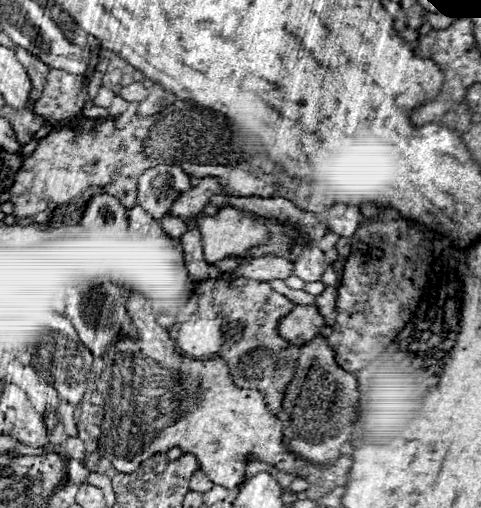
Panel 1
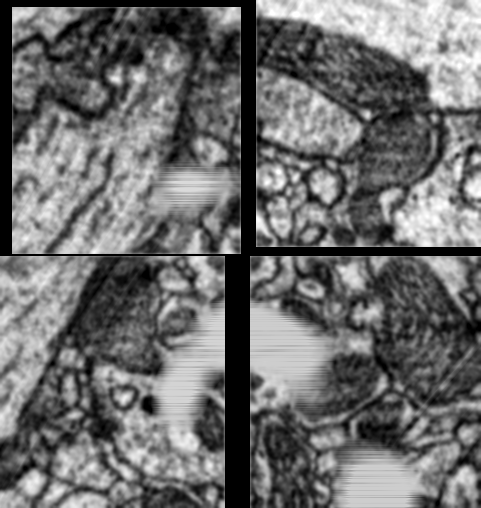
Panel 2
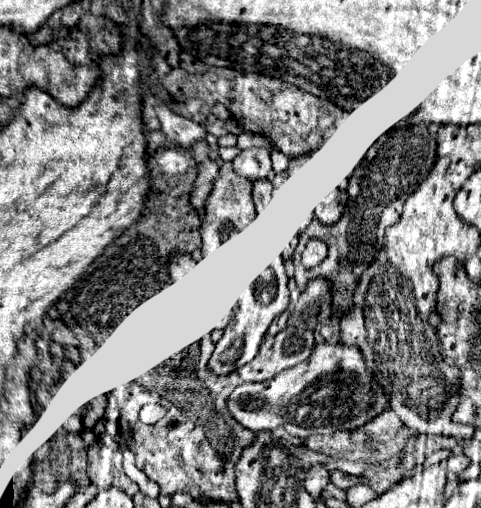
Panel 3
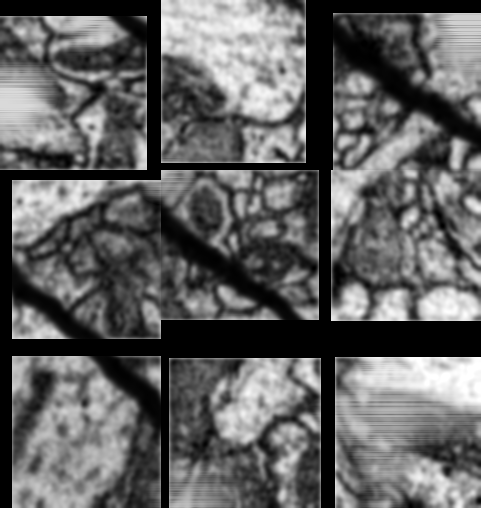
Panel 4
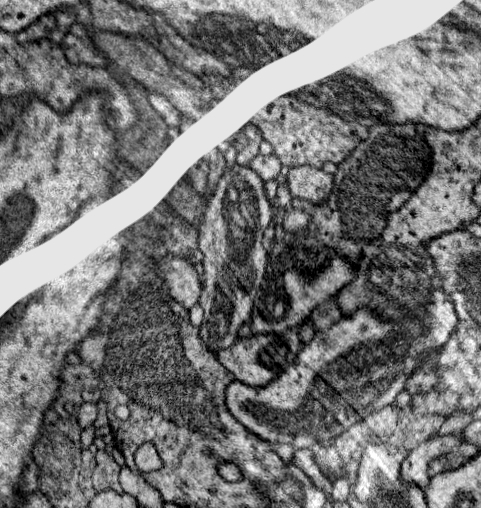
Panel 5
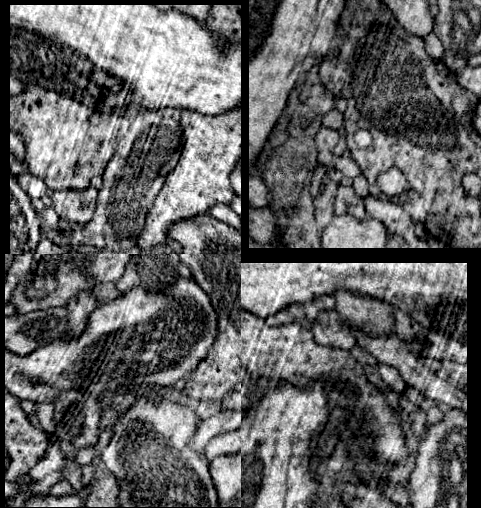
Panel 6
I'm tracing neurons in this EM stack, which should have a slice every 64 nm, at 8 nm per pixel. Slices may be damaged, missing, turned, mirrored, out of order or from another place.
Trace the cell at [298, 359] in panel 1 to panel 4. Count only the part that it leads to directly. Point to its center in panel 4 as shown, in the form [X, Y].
[195, 370]

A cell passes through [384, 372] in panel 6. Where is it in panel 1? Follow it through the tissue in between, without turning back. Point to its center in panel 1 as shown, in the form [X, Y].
[341, 219]

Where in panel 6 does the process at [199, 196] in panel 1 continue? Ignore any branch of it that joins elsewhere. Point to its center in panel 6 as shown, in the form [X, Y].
[411, 9]

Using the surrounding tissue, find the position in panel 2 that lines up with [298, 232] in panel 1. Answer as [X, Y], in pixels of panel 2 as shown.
[236, 205]

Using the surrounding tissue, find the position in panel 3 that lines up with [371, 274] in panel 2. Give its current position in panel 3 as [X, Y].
[359, 296]

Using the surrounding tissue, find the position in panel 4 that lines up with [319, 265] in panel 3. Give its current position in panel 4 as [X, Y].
[270, 243]

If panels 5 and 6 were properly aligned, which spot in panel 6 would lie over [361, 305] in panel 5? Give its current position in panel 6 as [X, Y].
[128, 294]

